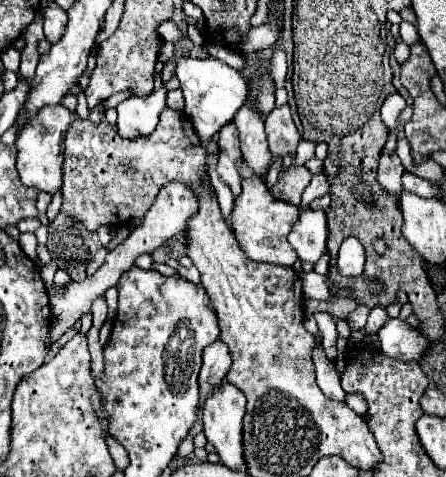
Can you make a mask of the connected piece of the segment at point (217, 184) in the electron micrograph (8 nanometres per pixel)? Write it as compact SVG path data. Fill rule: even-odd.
M212 154L208 155L208 175L210 177L211 183L216 190L216 197L220 205L222 215L228 225L230 226L230 216L234 207L235 198L230 191L230 188L220 179L216 169L218 163L218 155Z

